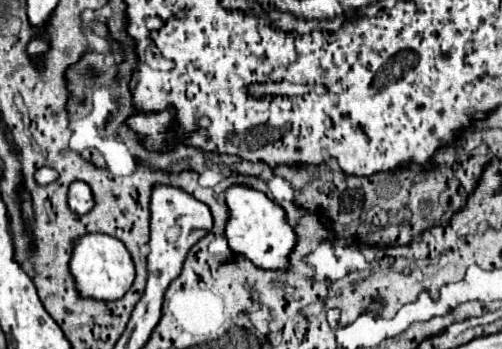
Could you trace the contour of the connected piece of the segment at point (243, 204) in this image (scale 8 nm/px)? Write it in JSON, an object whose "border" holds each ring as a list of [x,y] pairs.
{"border":[[[230,185],[224,191],[228,207],[228,219],[224,227],[224,239],[234,255],[242,255],[252,261],[258,269],[290,269],[290,253],[294,251],[298,237],[294,227],[286,219],[286,211],[270,201],[262,191],[246,185]]]}

